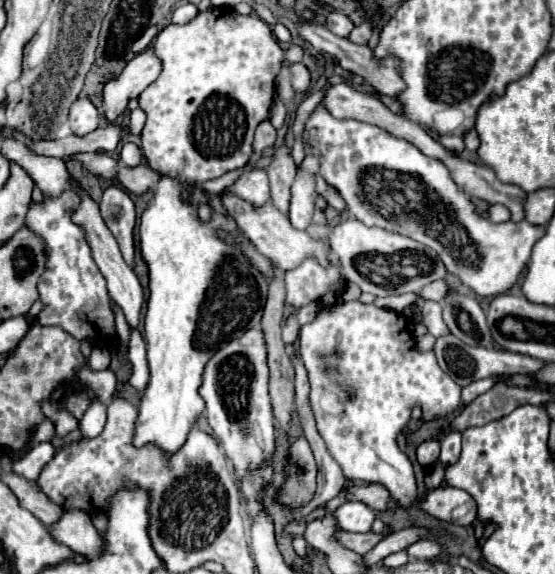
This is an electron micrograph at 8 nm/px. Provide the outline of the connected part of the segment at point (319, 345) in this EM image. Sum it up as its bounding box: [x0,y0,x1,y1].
[300,300,460,508]

